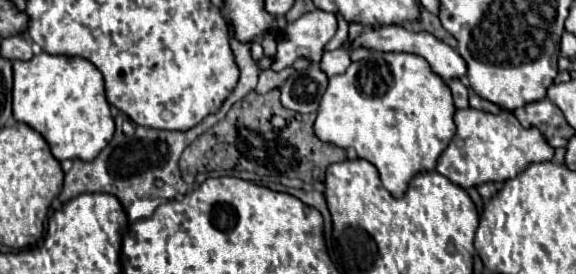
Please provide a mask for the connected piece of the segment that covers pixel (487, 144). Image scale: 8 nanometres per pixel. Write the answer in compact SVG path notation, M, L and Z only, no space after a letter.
M472 107L458 109L454 113L454 123L456 123L456 135L440 155L436 171L462 189L478 187L490 181L502 183L514 179L530 163L550 161L554 155L554 149L546 143L542 133L534 127L524 129L510 111L492 115Z

